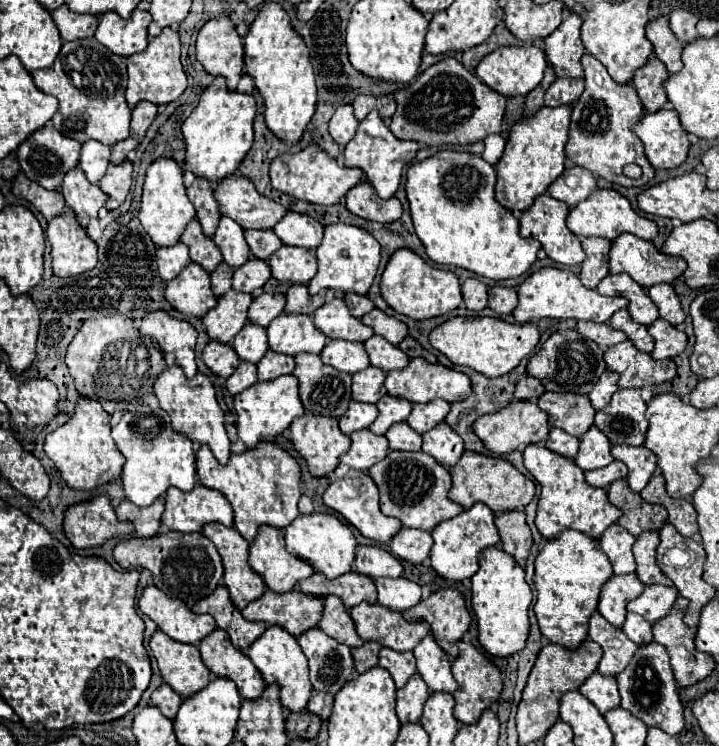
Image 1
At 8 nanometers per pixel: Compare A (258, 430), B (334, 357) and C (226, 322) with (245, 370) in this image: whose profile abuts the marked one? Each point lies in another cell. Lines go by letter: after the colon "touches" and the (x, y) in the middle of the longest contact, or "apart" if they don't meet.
A: touches (245, 389)
B: apart
C: apart

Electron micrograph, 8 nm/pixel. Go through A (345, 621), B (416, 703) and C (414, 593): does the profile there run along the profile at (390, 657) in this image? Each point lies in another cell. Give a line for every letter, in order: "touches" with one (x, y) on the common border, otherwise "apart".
A: apart
B: touches (406, 683)
C: apart

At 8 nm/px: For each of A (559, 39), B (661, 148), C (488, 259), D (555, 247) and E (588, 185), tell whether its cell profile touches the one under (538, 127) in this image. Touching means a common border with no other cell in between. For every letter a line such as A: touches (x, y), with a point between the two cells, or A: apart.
A: apart
B: apart
C: touches (494, 191)
D: touches (534, 201)
E: touches (554, 180)

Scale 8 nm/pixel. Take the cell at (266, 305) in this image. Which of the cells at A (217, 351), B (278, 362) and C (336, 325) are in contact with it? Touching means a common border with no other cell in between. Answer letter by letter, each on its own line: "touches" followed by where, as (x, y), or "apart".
A: apart
B: apart
C: apart

